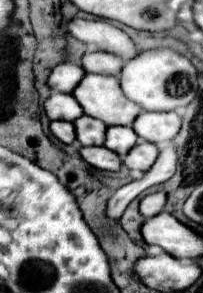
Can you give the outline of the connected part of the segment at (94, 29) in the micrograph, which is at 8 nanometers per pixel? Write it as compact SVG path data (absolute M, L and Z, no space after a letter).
M72 19L66 25L68 33L72 37L76 37L82 43L94 43L98 49L114 53L114 55L122 55L126 59L130 59L132 55L138 53L138 49L134 47L132 39L118 27L106 23L106 21L98 21L98 19Z

